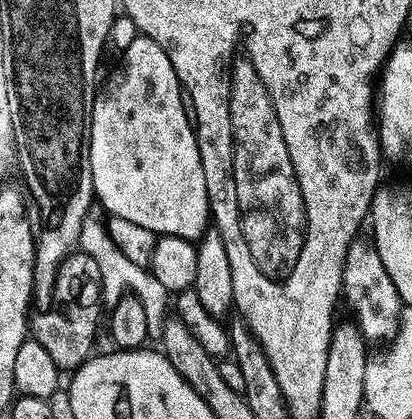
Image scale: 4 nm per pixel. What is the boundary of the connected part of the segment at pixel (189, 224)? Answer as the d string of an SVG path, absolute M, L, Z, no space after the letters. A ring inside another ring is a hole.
M141 34L133 37L123 53L121 65L103 89L98 90L90 105L87 148L94 196L110 216L130 220L151 231L154 236L185 238L196 242L211 223L209 196L202 160L199 159L196 132L180 81L167 53L150 37Z

